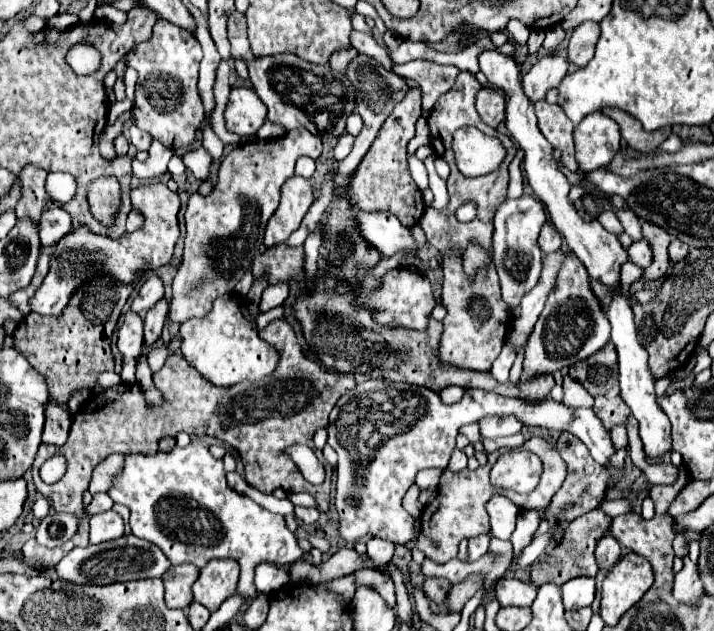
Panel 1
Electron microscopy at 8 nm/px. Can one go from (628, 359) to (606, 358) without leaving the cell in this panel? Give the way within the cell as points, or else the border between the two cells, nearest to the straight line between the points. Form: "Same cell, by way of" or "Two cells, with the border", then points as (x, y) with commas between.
Two cells, with the border (610, 342), (615, 344), (616, 352), (618, 353), (620, 394), (623, 401), (629, 406), (630, 416)

